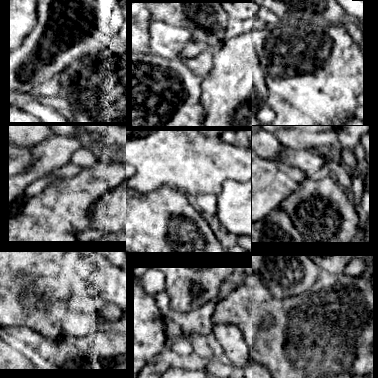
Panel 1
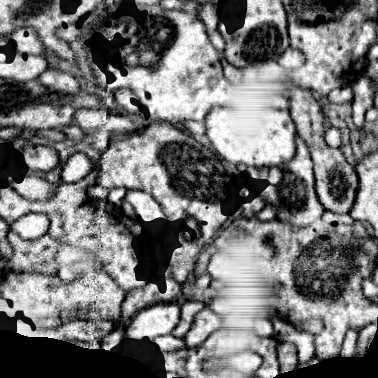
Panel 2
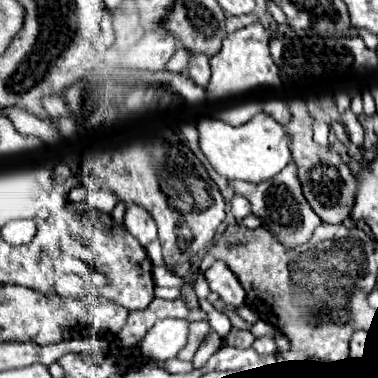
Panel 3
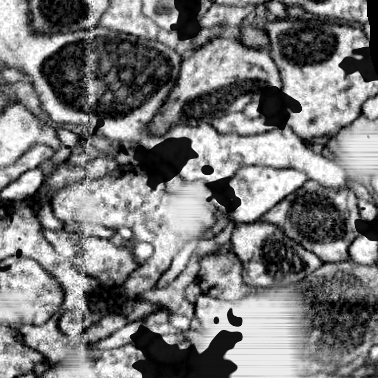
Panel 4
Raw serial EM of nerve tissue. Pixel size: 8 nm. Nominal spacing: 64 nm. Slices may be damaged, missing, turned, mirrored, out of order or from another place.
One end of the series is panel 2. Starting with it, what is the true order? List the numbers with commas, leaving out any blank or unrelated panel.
2, 3, 1, 4

